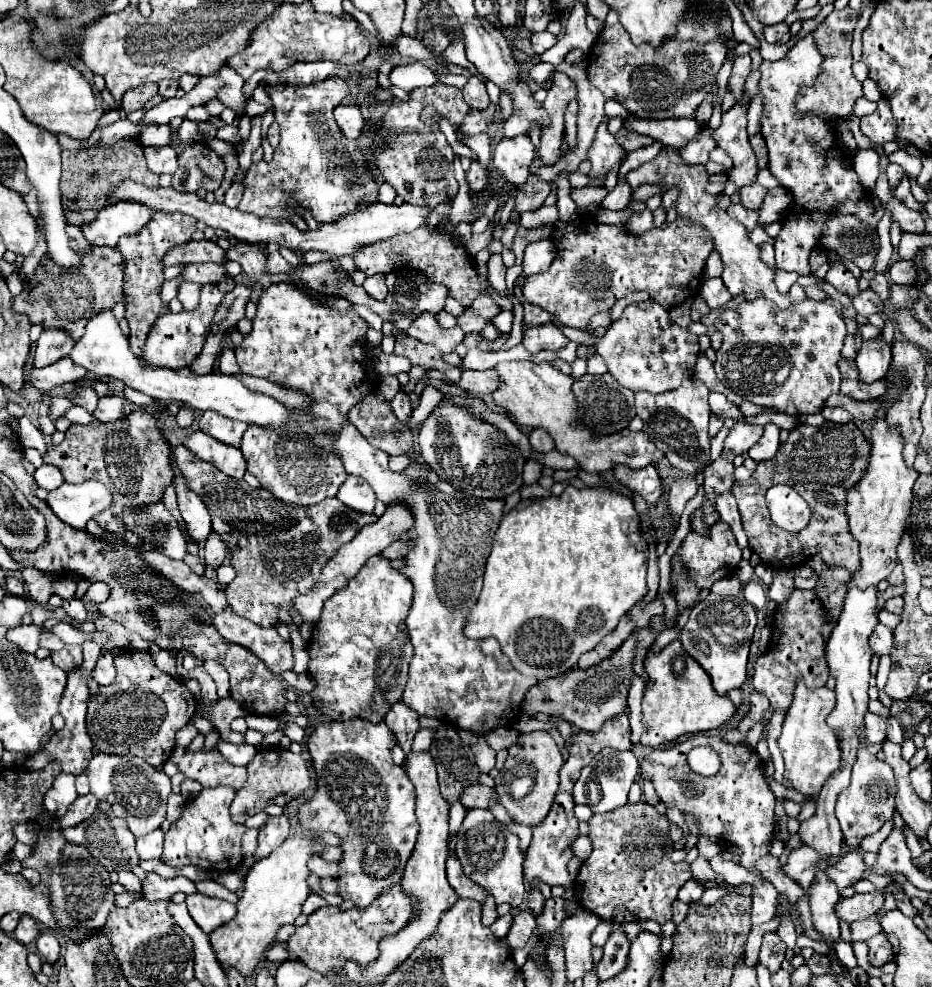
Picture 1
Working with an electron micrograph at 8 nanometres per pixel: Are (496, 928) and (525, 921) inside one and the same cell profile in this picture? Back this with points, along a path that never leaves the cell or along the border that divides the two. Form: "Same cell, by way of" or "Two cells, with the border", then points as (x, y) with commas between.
Two cells, with the border (507, 938), (507, 935), (509, 934), (509, 929), (511, 929), (511, 925), (513, 922), (514, 913)

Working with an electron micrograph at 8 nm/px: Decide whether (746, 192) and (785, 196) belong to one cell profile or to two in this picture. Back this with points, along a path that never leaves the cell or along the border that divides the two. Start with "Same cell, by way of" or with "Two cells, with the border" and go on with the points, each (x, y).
Two cells, with the border (758, 211), (761, 208), (761, 205), (763, 204), (764, 198), (766, 197), (768, 190)

